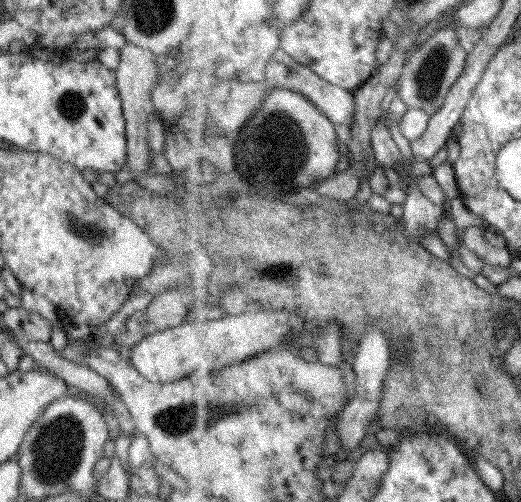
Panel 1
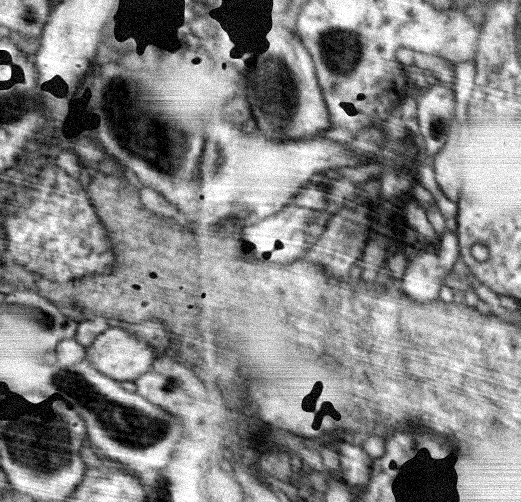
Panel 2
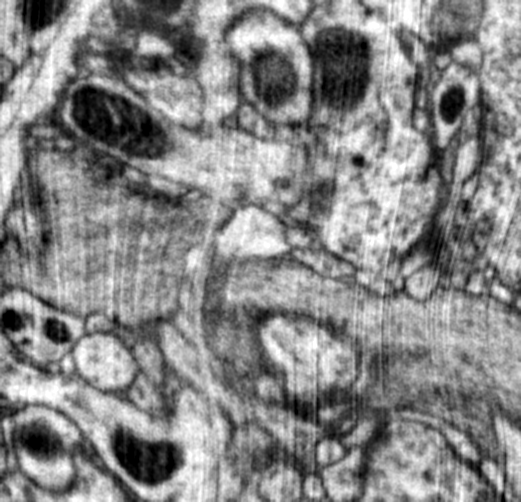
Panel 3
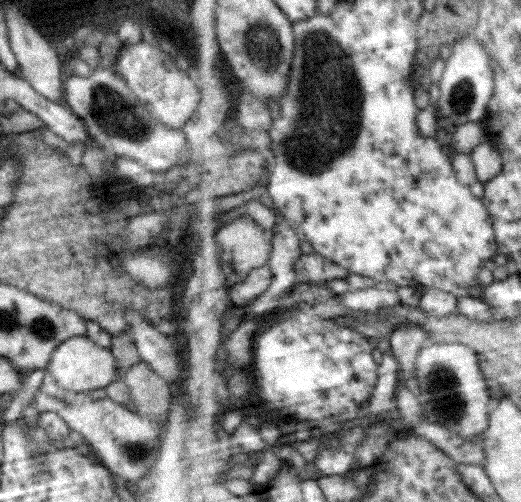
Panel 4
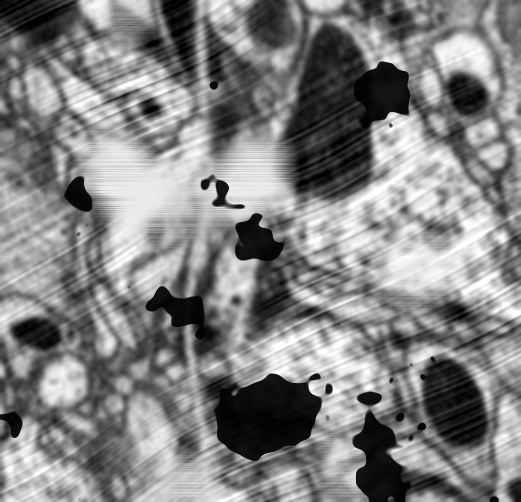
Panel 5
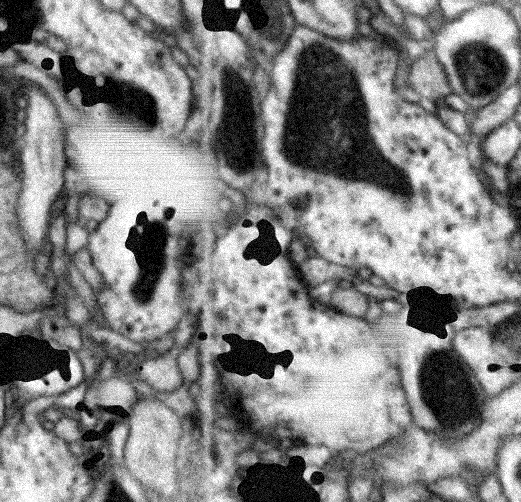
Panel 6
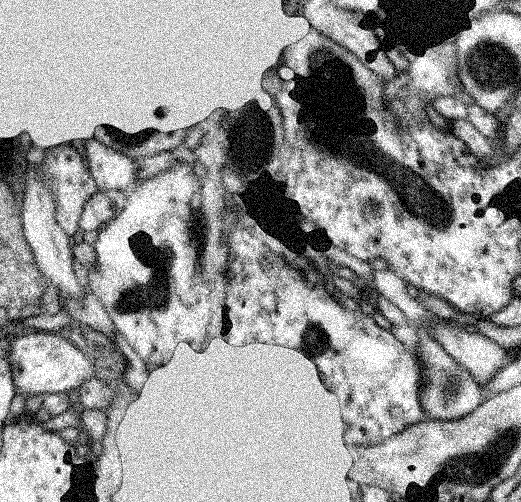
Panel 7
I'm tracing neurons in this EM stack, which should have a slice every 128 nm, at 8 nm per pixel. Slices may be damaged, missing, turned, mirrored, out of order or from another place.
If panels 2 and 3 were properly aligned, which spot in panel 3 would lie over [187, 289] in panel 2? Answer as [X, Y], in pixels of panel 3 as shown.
[183, 265]

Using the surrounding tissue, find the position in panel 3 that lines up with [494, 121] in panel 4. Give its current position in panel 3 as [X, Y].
[498, 109]

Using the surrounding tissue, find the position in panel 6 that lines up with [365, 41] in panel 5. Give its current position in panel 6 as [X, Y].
[355, 46]

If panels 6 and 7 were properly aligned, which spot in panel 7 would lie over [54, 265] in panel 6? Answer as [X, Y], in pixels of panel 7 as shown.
[68, 267]

